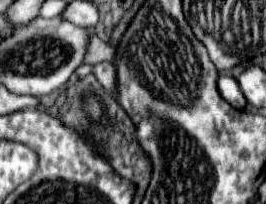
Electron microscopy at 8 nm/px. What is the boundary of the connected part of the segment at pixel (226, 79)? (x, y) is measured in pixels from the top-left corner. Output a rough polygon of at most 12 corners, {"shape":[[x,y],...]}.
{"shape":[[220,73],[216,85],[232,107],[244,109],[246,99],[234,77]]}

